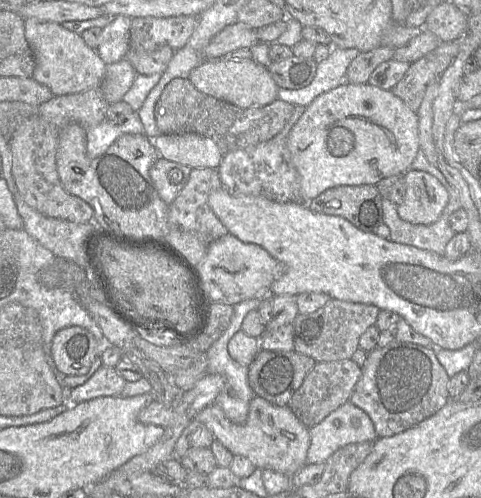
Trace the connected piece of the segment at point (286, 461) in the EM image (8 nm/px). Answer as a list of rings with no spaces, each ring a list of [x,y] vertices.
[[[256,395],[250,401],[248,416],[243,424],[231,422],[214,403],[200,410],[195,420],[205,425],[213,437],[233,455],[248,458],[256,468],[271,469],[292,477],[307,464],[307,452],[311,441],[309,428],[288,406],[275,406]]]

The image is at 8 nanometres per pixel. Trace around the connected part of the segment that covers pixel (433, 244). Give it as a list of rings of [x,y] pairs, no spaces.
[[[421,149],[418,152],[417,156],[415,157],[410,169],[425,171],[436,177],[441,182],[441,184],[448,190],[449,202],[445,207],[445,209],[443,210],[440,218],[436,222],[430,225],[423,225],[423,224],[412,224],[402,220],[398,215],[397,211],[398,205],[382,197],[381,205],[383,212],[383,223],[387,225],[388,228],[390,229],[389,240],[396,243],[410,245],[417,247],[419,249],[431,251],[439,255],[443,255],[446,245],[456,234],[450,227],[449,218],[454,212],[456,212],[461,208],[459,195],[457,191],[447,182],[443,173],[440,171],[437,165],[434,165],[427,160],[426,156],[421,151]]]

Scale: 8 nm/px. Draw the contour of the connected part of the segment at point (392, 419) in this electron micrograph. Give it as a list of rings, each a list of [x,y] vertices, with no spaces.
[[[394,339],[386,346],[376,347],[368,352],[366,361],[361,368],[361,376],[352,390],[349,401],[369,416],[378,438],[392,437],[402,433],[434,415],[449,401],[448,383],[450,377],[435,353],[427,347]]]

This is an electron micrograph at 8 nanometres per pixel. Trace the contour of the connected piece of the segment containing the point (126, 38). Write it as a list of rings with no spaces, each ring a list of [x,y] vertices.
[[[118,15],[102,29],[96,51],[108,65],[124,59],[130,48],[130,27],[132,18]]]

